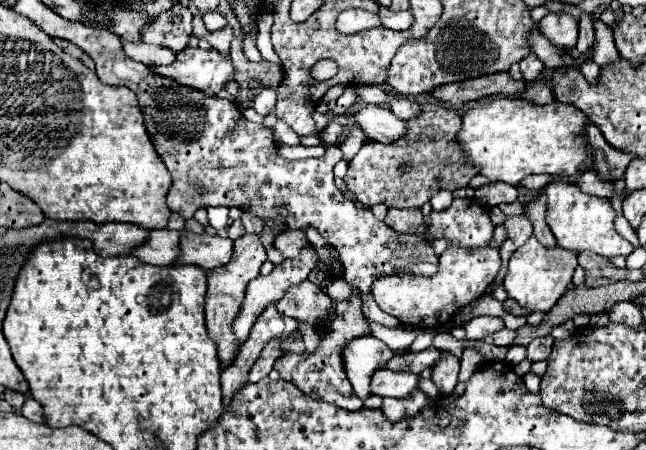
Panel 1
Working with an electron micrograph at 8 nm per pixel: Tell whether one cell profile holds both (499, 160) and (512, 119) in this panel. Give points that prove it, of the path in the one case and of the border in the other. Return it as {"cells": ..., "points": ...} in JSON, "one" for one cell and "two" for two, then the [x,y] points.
{"cells":"one","points":[[506,140]]}

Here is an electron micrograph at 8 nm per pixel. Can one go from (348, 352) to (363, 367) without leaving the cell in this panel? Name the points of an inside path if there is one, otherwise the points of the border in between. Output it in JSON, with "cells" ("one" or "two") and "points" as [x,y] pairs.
{"cells":"one","points":[[355,361]]}

